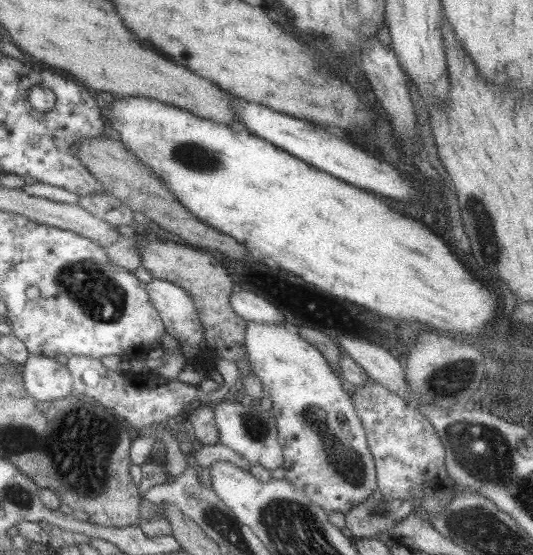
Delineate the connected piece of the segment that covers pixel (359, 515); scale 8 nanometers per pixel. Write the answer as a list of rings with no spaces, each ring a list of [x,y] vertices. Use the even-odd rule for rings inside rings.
[[[375,490],[365,502],[357,504],[344,514],[345,527],[352,534],[352,539],[356,537],[375,537],[377,539],[377,533],[388,532],[398,520],[413,512],[412,508],[413,504],[408,500],[384,500],[384,496]]]

